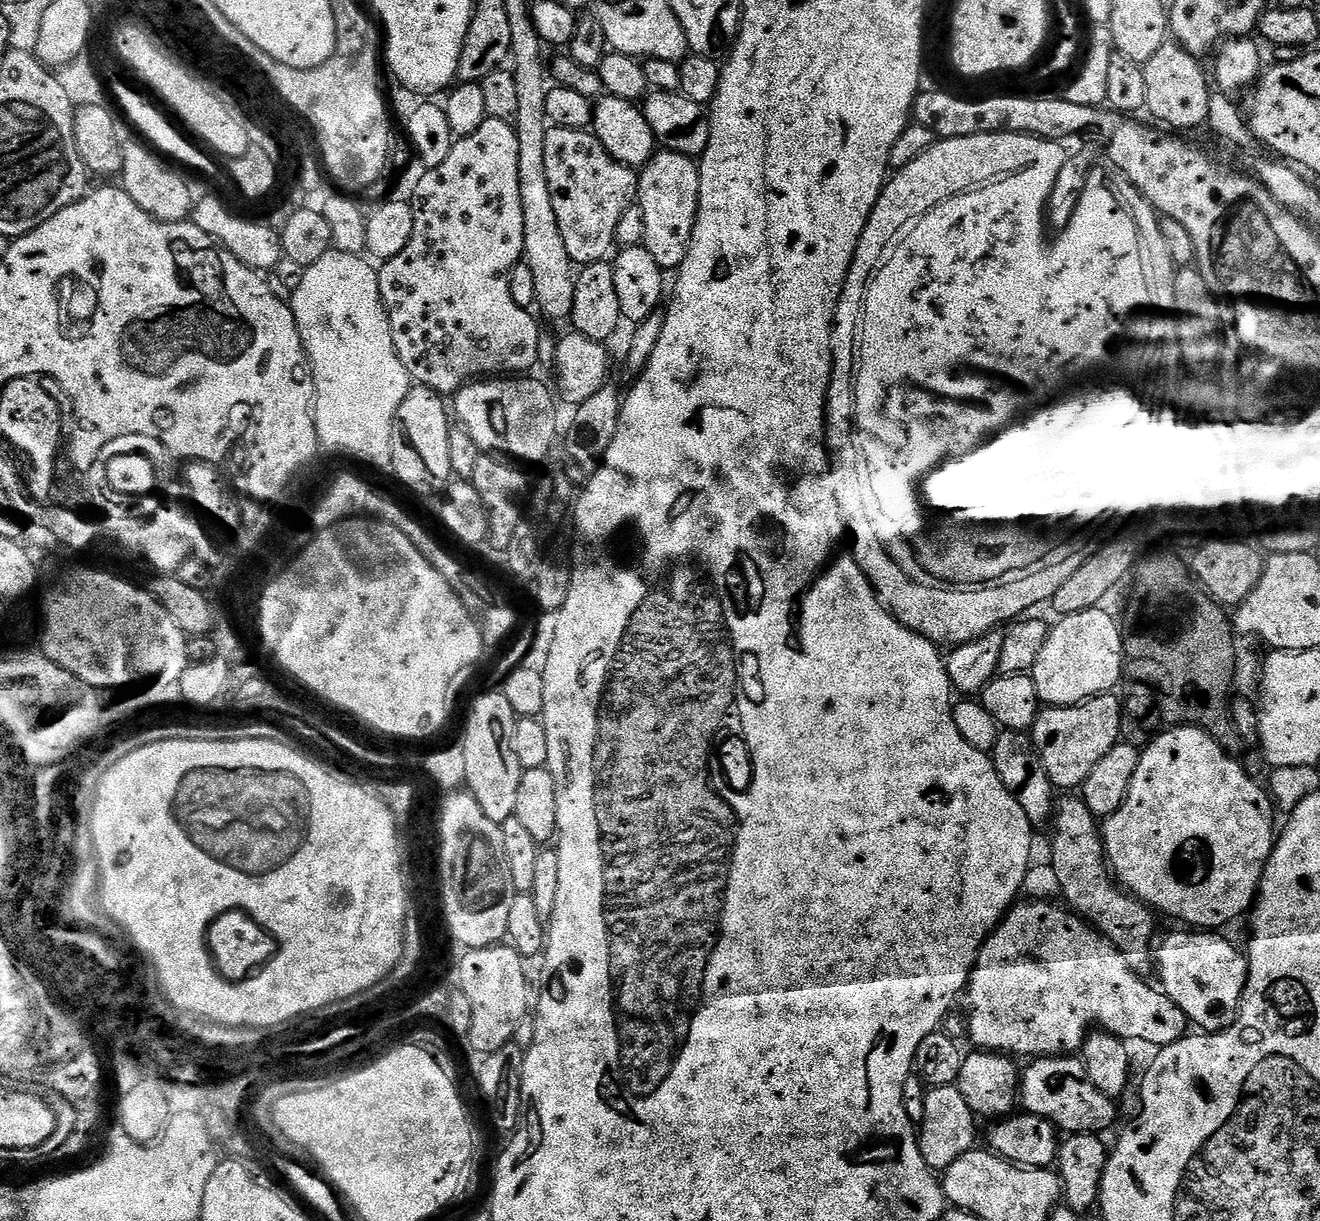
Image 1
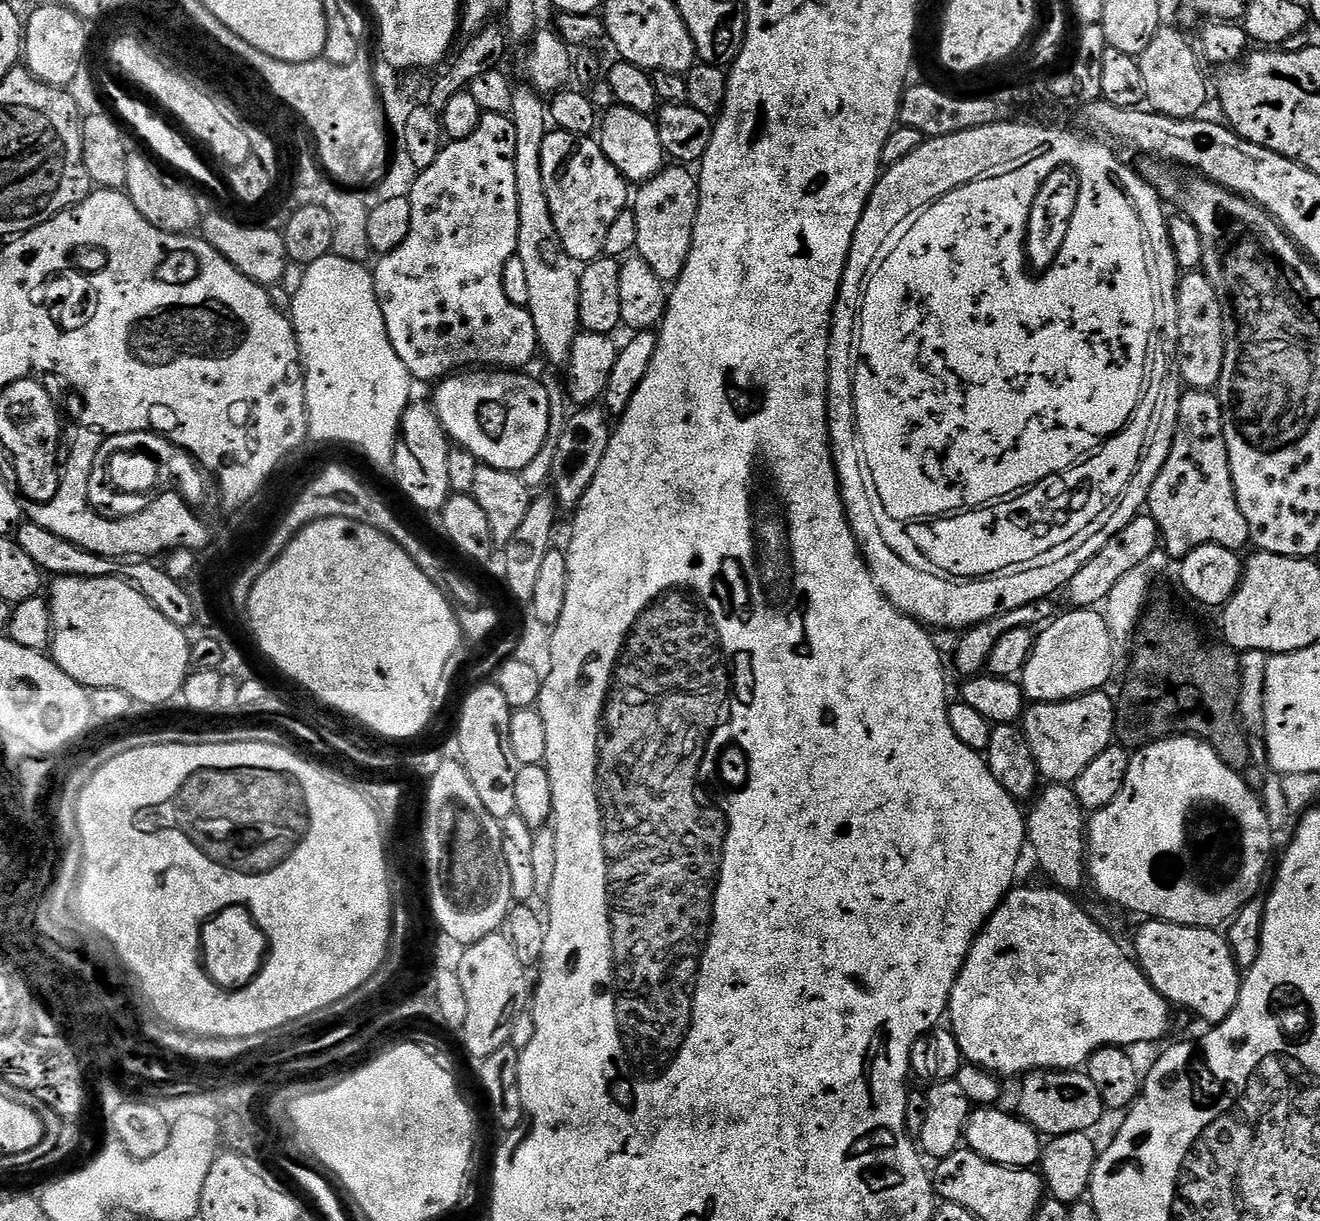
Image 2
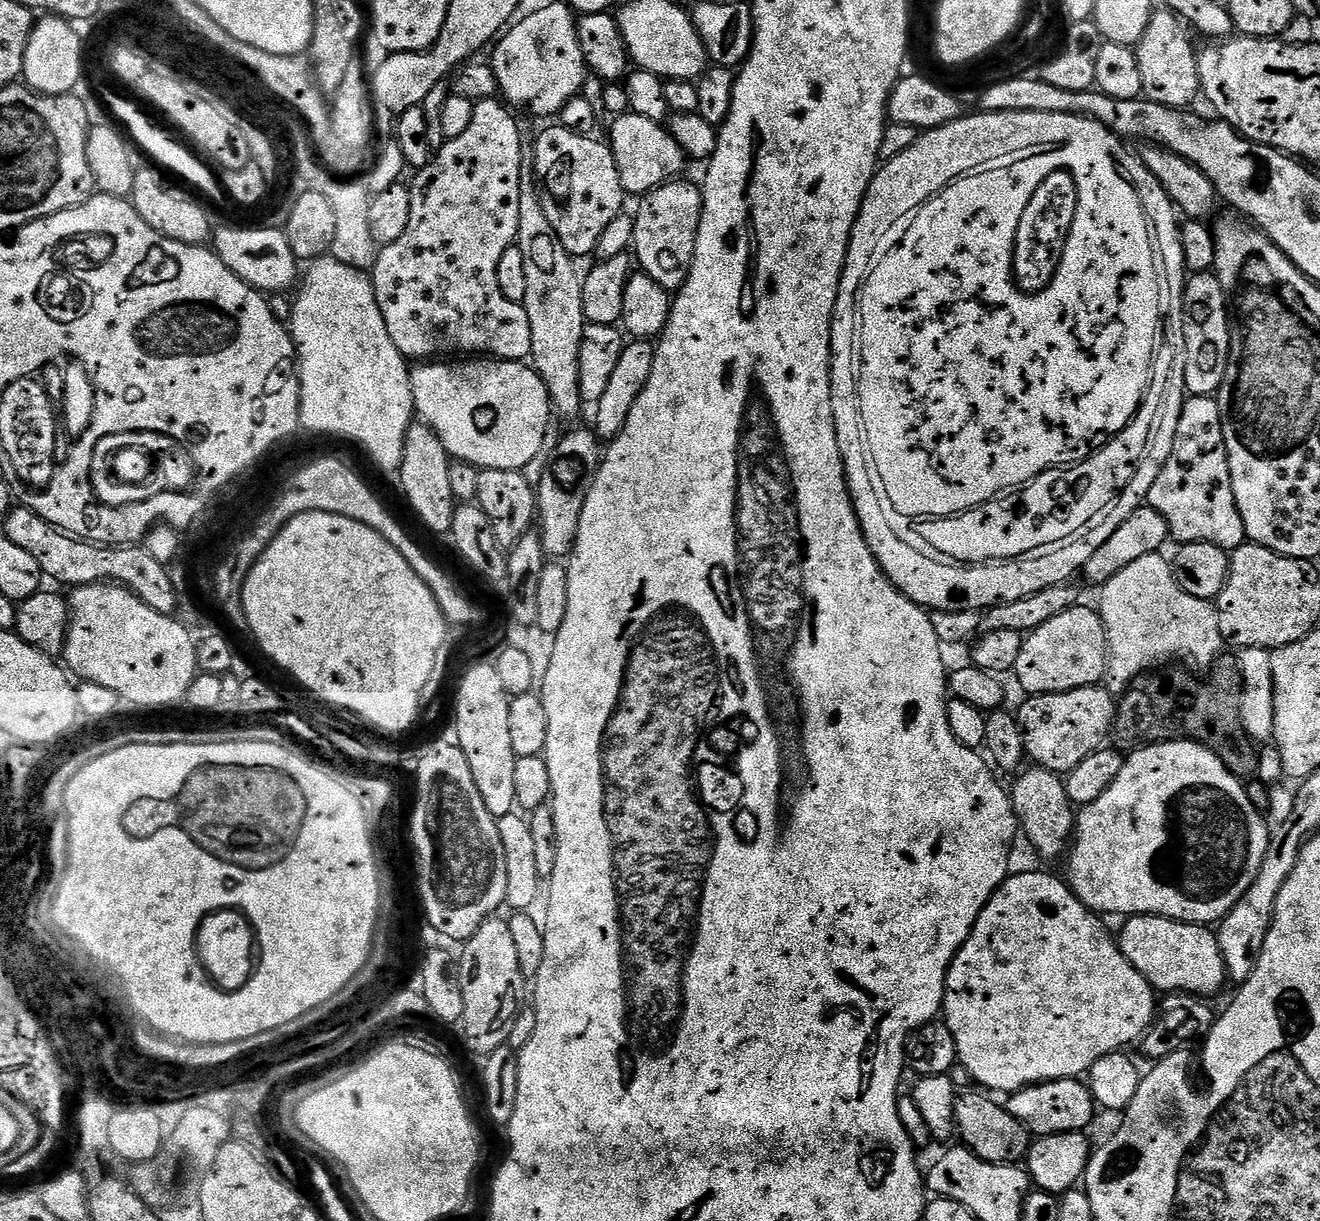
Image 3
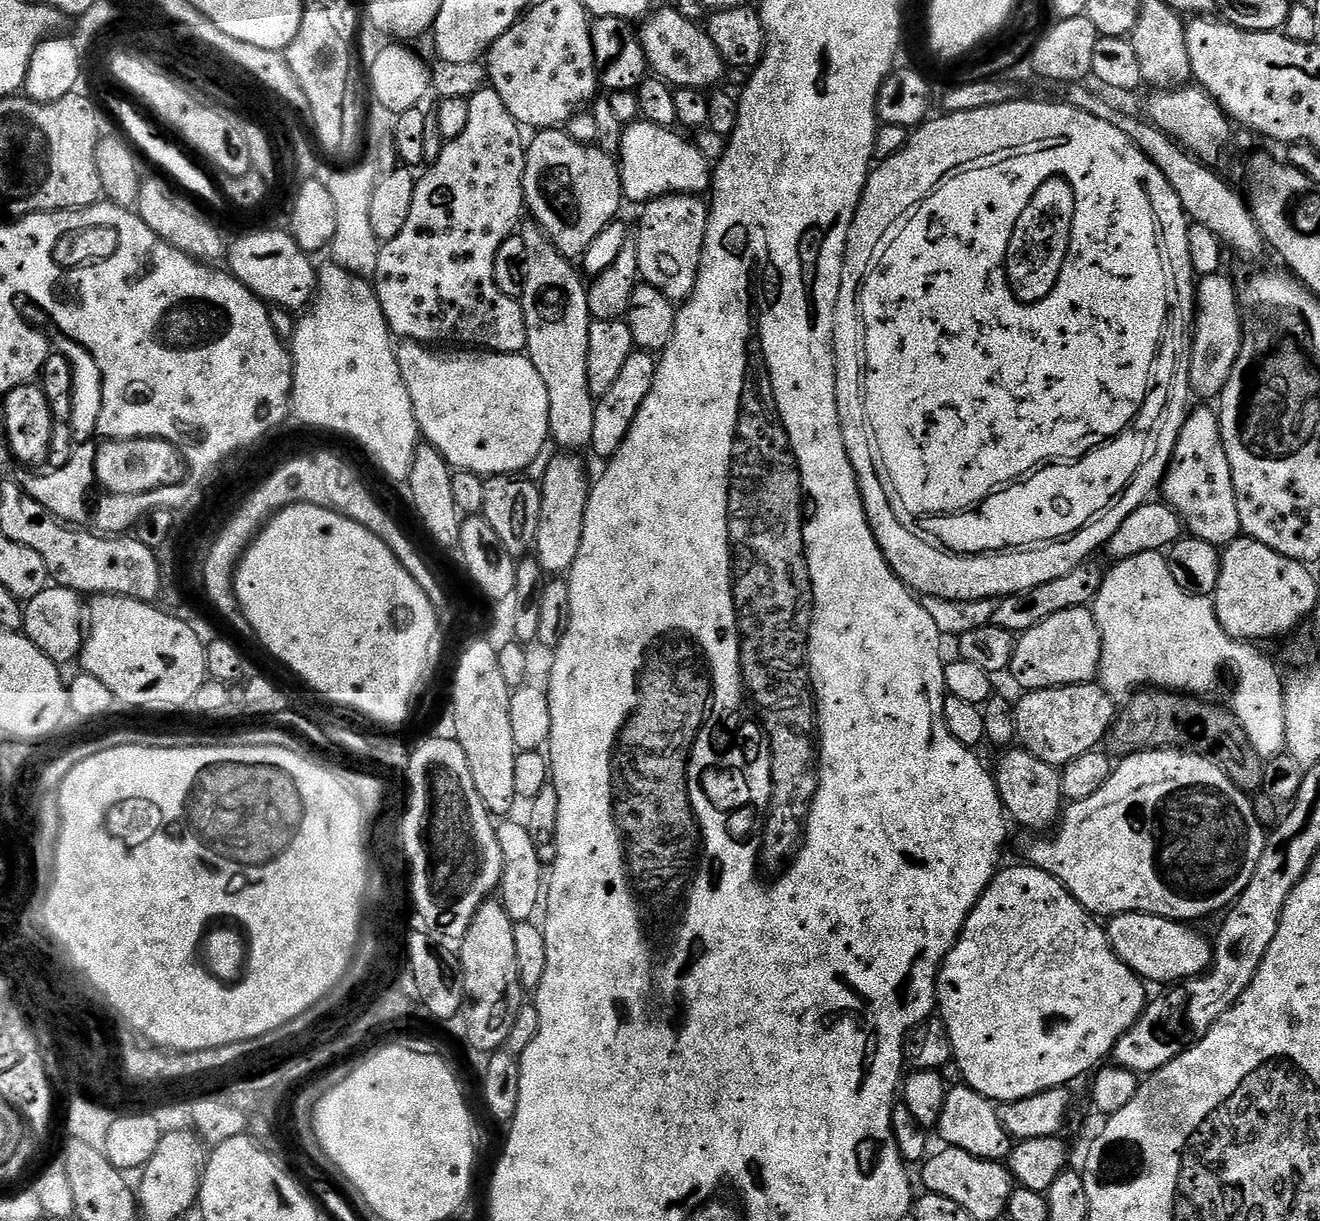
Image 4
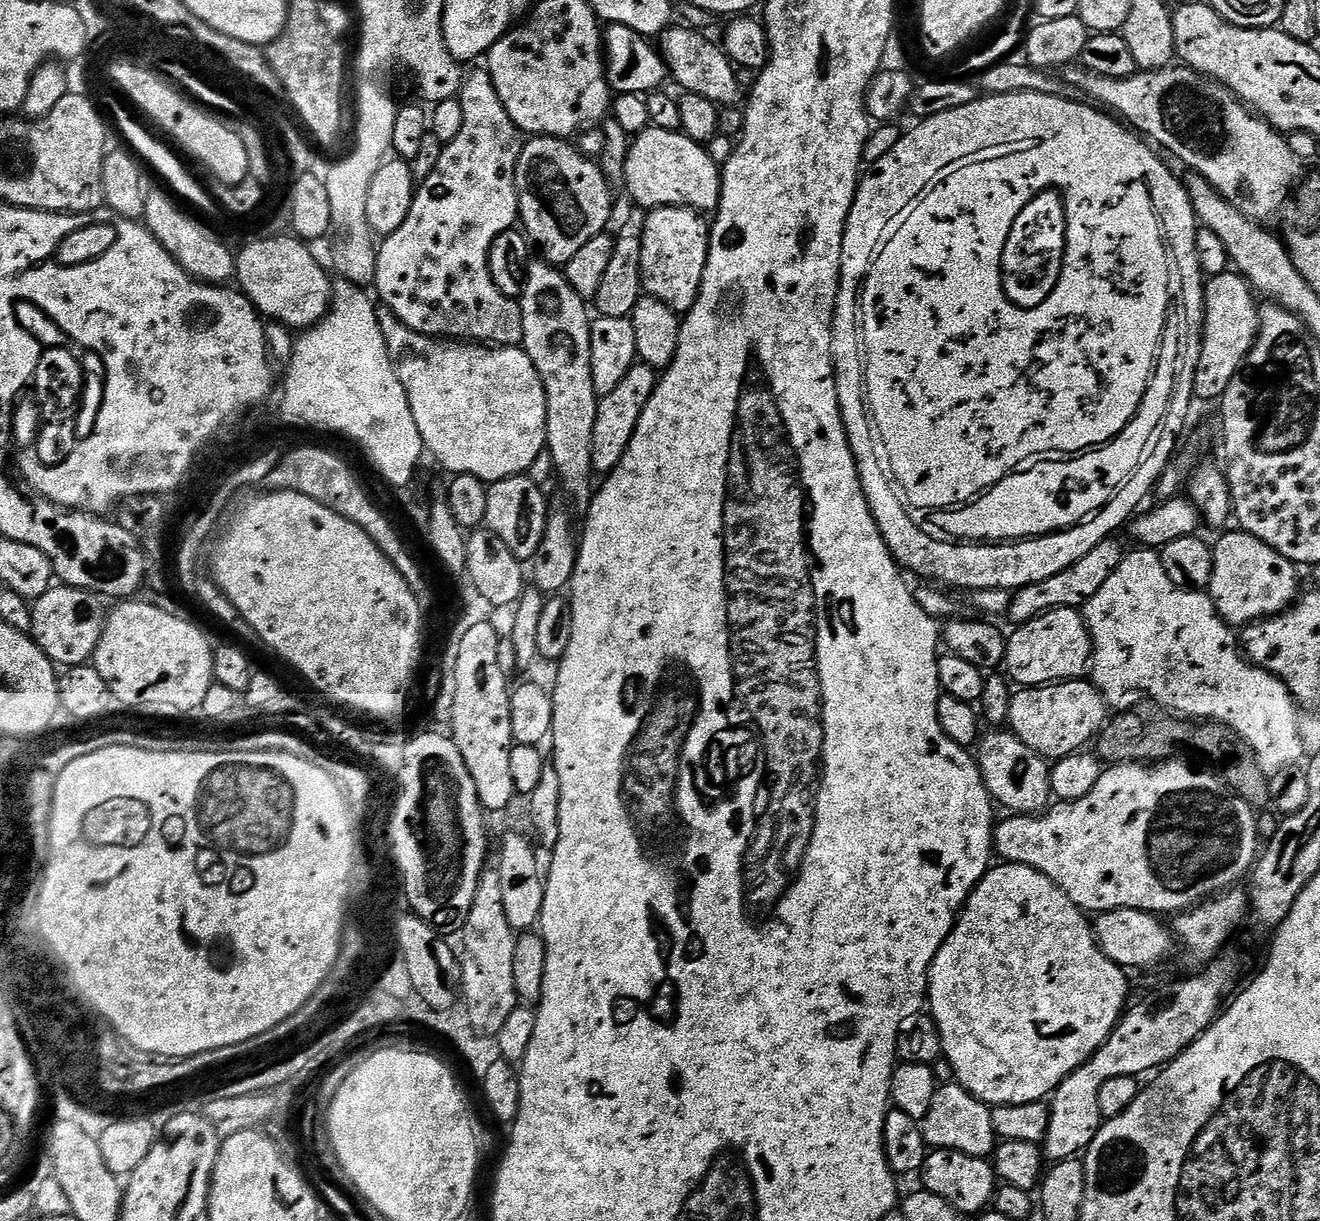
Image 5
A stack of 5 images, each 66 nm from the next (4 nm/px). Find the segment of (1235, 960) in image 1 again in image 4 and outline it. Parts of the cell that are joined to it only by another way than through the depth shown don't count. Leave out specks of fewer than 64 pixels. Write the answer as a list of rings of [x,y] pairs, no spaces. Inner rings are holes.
[[[1127,912],[1121,916],[1113,916],[1106,924],[1108,941],[1112,943],[1112,950],[1118,954],[1118,958],[1122,958],[1122,962],[1126,962],[1126,966],[1130,966],[1130,970],[1141,980],[1145,982],[1153,980],[1156,986],[1167,986],[1202,976],[1211,966],[1213,945],[1209,937],[1207,940],[1202,933],[1195,932],[1192,928],[1195,927],[1179,920],[1162,918],[1145,912]]]

